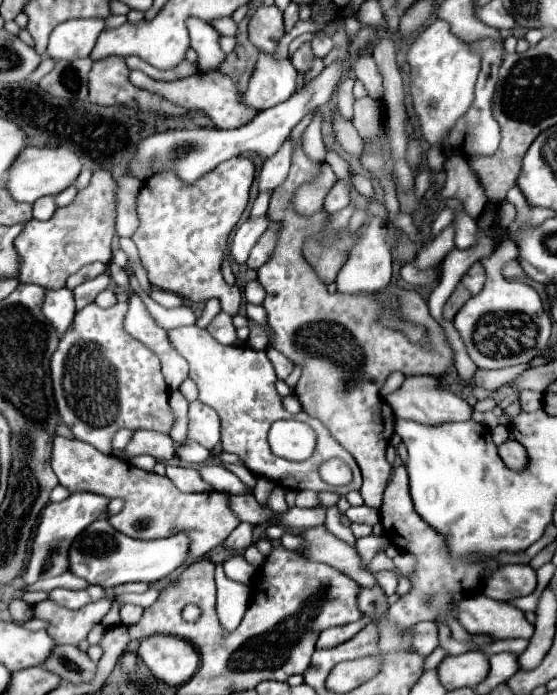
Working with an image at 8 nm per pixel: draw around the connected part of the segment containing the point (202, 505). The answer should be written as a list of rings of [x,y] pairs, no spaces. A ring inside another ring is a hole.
[[[55,437],[51,467],[61,485],[73,491],[91,491],[108,498],[125,499],[125,507],[111,517],[111,525],[135,539],[163,539],[175,533],[191,535],[191,555],[201,557],[219,547],[229,533],[241,523],[229,507],[229,493],[205,491],[205,493],[181,493],[167,477],[147,473],[125,461],[97,451],[93,445]]]

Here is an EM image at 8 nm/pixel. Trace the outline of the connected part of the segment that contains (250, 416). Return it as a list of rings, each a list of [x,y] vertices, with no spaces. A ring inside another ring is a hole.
[[[195,325],[191,327],[177,327],[169,331],[169,341],[177,349],[181,357],[187,359],[189,363],[189,377],[197,383],[199,387],[199,399],[207,399],[207,403],[219,413],[221,420],[221,444],[224,451],[232,452],[241,458],[245,467],[257,475],[273,481],[275,485],[289,489],[289,491],[303,491],[303,489],[313,489],[313,491],[333,491],[339,495],[345,495],[349,491],[361,489],[361,471],[353,457],[331,437],[327,427],[315,419],[309,417],[307,413],[297,413],[291,415],[283,409],[281,397],[275,391],[275,369],[269,365],[269,359],[265,357],[265,351],[253,351],[249,347],[227,347],[215,341],[207,329],[199,329]],[[279,419],[295,419],[311,425],[317,433],[317,447],[313,455],[307,461],[295,463],[287,461],[281,457],[275,457],[269,449],[267,443],[267,433],[269,425],[279,421]],[[339,457],[343,459],[351,471],[353,471],[353,481],[345,487],[333,487],[325,483],[319,477],[319,465],[327,459]]]

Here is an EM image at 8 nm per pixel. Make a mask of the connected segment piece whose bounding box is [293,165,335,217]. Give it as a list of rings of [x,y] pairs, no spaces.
[[[323,165],[323,171],[315,181],[305,183],[297,189],[295,199],[293,199],[293,205],[295,205],[297,213],[301,213],[303,217],[311,217],[313,213],[321,211],[323,209],[323,199],[333,185],[335,185],[335,173],[331,171],[329,165]]]

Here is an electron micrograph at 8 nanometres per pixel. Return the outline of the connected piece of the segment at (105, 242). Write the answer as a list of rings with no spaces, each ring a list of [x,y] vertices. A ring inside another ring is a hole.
[[[97,171],[91,177],[87,189],[79,191],[75,201],[61,207],[47,221],[31,219],[25,229],[13,241],[19,255],[19,281],[35,283],[41,287],[61,289],[69,275],[79,271],[83,265],[111,259],[111,241],[115,235],[115,181],[111,173]]]

